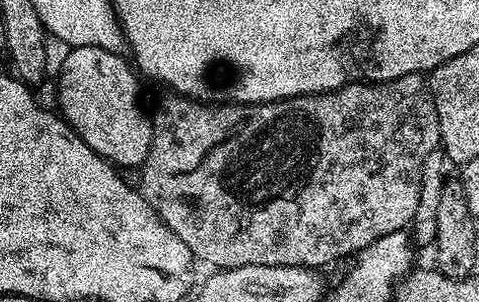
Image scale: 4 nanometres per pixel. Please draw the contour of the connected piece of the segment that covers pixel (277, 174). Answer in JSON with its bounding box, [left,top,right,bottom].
[139,75,441,270]

